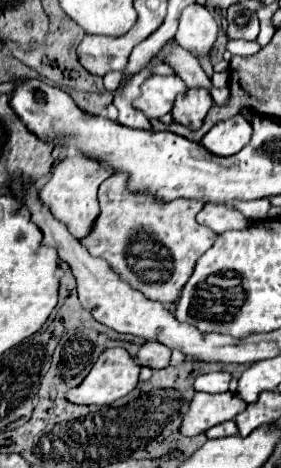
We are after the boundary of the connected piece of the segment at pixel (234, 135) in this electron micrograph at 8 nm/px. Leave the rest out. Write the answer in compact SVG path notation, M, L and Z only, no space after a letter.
M233 116L225 122L215 124L201 140L201 144L217 154L217 156L231 156L237 154L253 134L251 124L243 116Z

